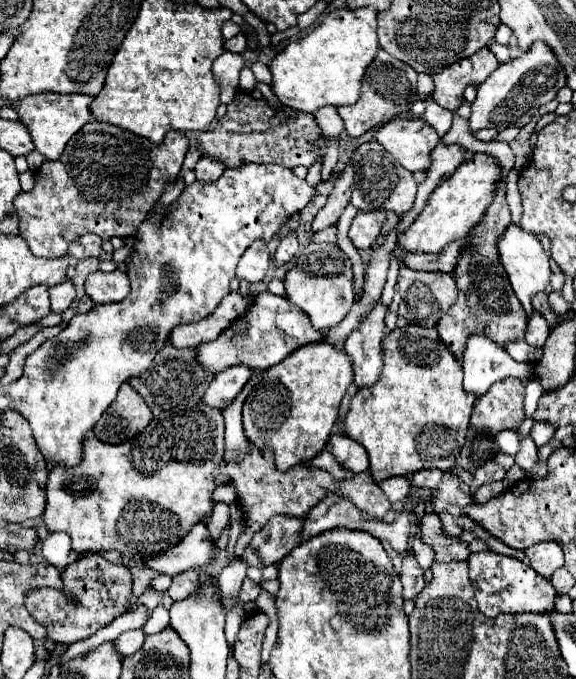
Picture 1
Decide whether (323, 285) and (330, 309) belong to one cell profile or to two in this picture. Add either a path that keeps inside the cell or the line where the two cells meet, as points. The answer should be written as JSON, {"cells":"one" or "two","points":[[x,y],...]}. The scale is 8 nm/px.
{"cells":"one","points":[[330,296]]}

